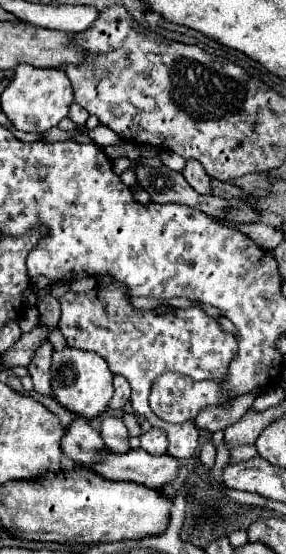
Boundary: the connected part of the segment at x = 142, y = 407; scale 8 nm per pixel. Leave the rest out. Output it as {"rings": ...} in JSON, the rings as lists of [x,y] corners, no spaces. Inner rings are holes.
{"rings":[[[119,280],[97,286],[87,294],[67,292],[59,298],[61,320],[59,330],[63,332],[71,348],[91,350],[105,358],[113,374],[123,376],[131,386],[131,406],[133,410],[151,422],[151,426],[161,428],[169,436],[169,454],[175,458],[191,458],[199,446],[199,428],[195,422],[169,424],[155,418],[149,408],[149,390],[157,376],[163,372],[179,372],[193,380],[219,380],[227,376],[233,354],[237,352],[237,342],[233,334],[227,334],[219,322],[203,310],[199,302],[189,308],[175,308],[157,314],[155,310],[137,310],[131,304],[127,288]]]}

